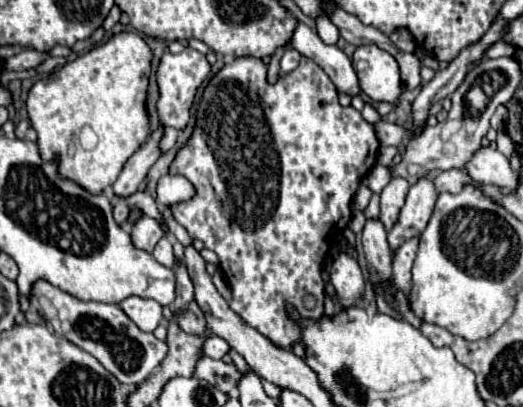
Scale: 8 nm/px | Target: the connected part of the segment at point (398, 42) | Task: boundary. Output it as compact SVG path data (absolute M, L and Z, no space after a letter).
M396 29L396 31L390 35L390 41L392 41L400 51L406 51L406 53L414 53L414 51L416 51L416 41L414 41L414 37L410 35L408 29Z

